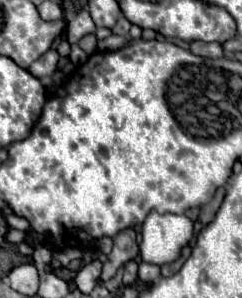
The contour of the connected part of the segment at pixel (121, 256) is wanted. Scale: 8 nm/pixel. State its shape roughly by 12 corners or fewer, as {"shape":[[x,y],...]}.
{"shape":[[125,229],[113,237],[113,251],[101,269],[101,281],[139,253],[137,233]]}

